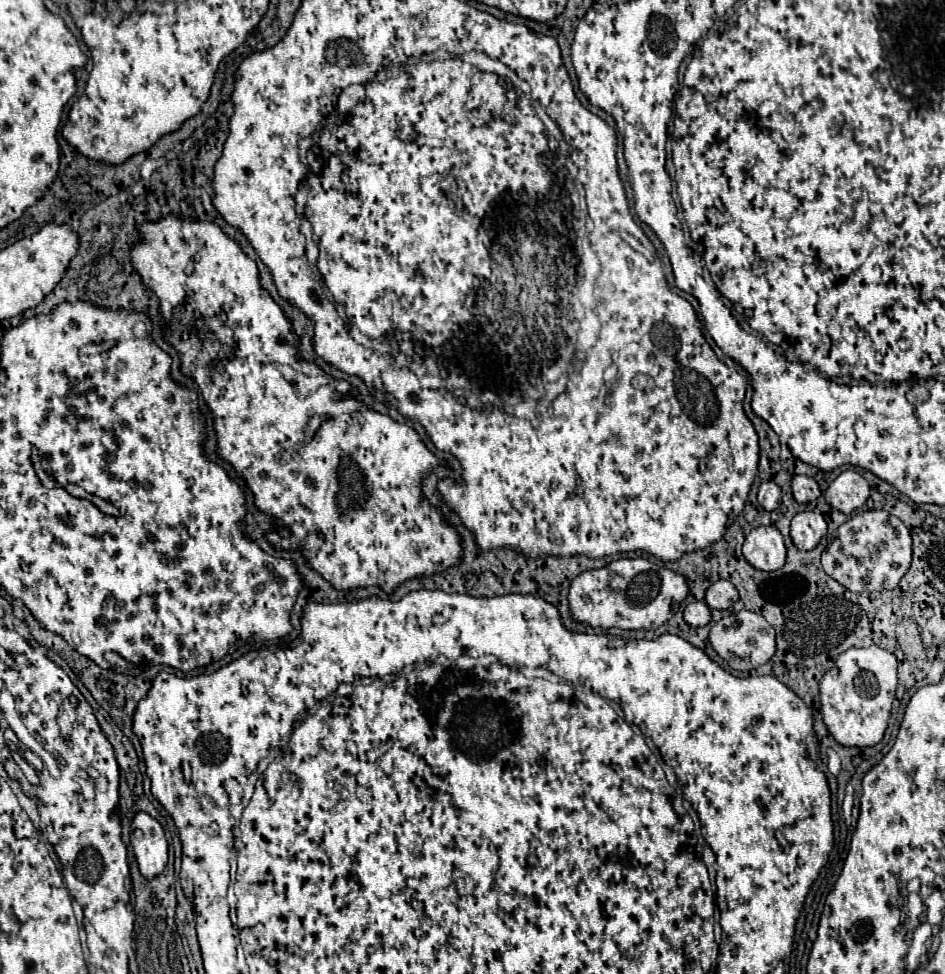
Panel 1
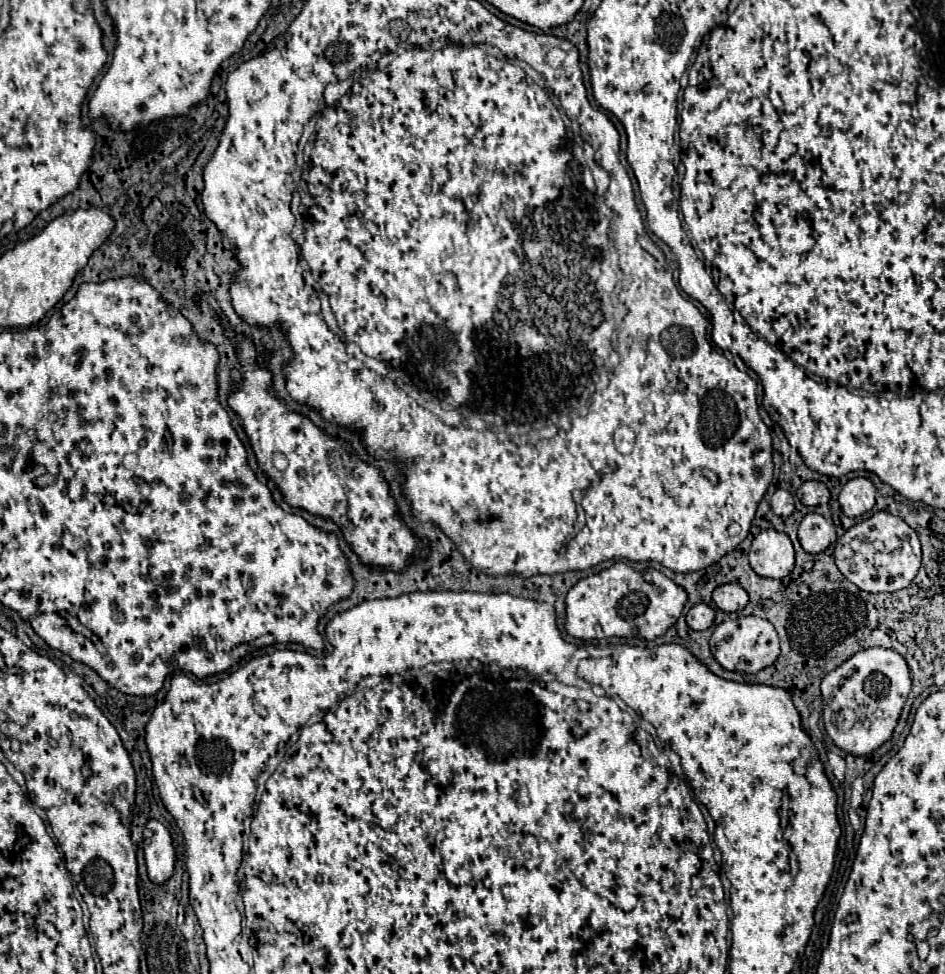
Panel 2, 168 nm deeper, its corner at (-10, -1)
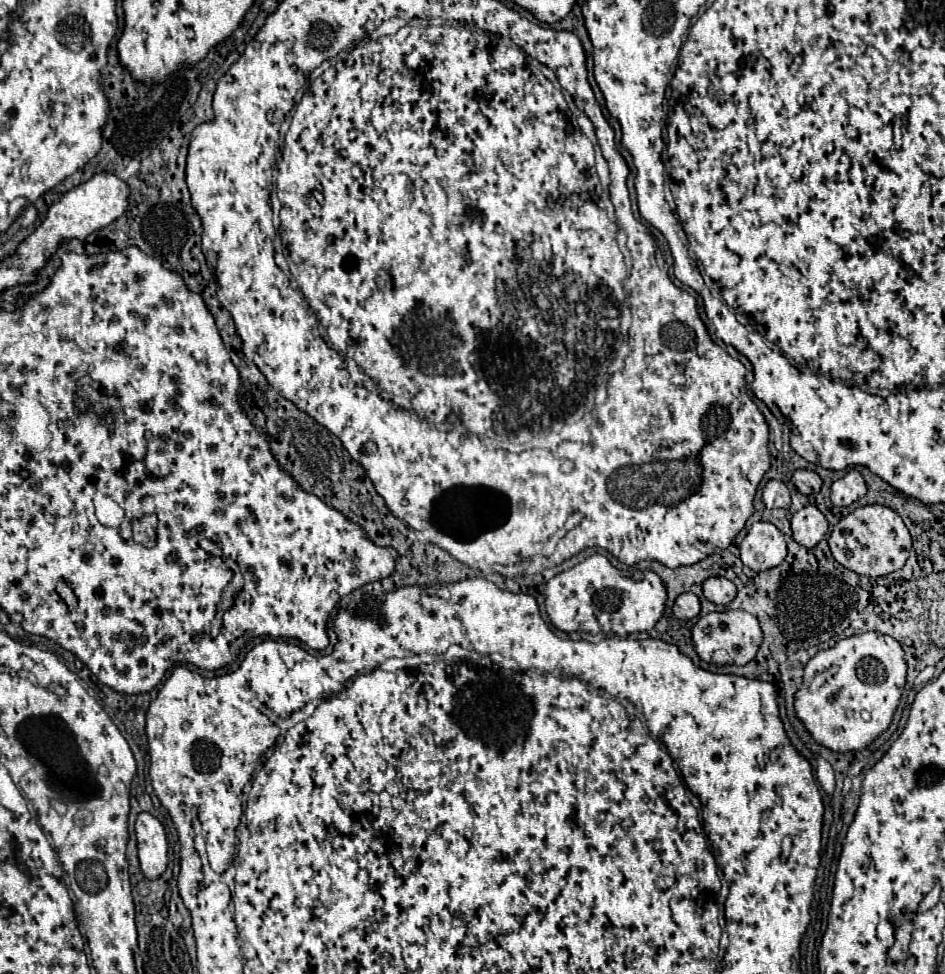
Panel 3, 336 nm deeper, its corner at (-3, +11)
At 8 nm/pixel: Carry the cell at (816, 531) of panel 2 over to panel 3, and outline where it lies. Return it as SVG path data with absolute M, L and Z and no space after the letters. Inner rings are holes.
M804 506L792 516L794 540L804 548L814 548L828 532L828 520L816 506Z

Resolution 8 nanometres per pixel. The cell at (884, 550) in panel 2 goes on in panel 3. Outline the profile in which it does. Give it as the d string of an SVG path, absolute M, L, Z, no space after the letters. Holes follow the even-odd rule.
M870 504L856 508L852 514L844 516L830 532L828 538L832 556L848 570L862 576L886 576L904 566L908 552L912 548L912 538L902 522L902 518L882 504Z

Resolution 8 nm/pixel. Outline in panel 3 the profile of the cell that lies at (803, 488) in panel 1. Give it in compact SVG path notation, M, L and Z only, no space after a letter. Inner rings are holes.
M796 470L794 476L792 476L792 482L806 496L808 494L818 494L820 486L822 486L820 476L816 472L812 472L812 470Z

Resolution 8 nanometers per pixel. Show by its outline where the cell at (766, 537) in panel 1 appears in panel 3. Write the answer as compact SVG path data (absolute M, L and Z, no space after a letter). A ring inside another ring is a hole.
M756 522L740 544L740 560L760 572L782 564L786 558L784 534L770 522Z

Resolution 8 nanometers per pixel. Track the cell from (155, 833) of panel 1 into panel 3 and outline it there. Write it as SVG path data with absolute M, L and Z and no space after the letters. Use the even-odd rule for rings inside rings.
M148 812L136 818L136 840L142 874L150 880L158 878L168 866L168 840L164 826Z

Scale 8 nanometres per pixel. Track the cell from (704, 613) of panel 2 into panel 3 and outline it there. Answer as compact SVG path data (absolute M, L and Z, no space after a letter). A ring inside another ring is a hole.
M680 594L672 606L672 614L678 618L678 620L692 620L700 614L700 602L698 602L698 596L696 594Z

